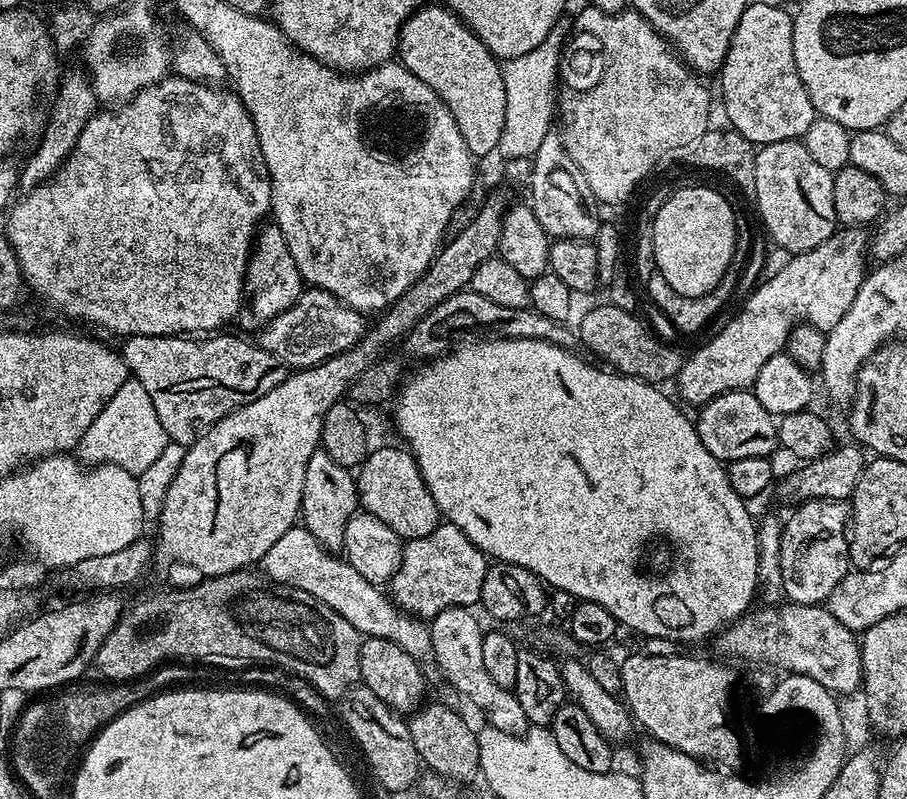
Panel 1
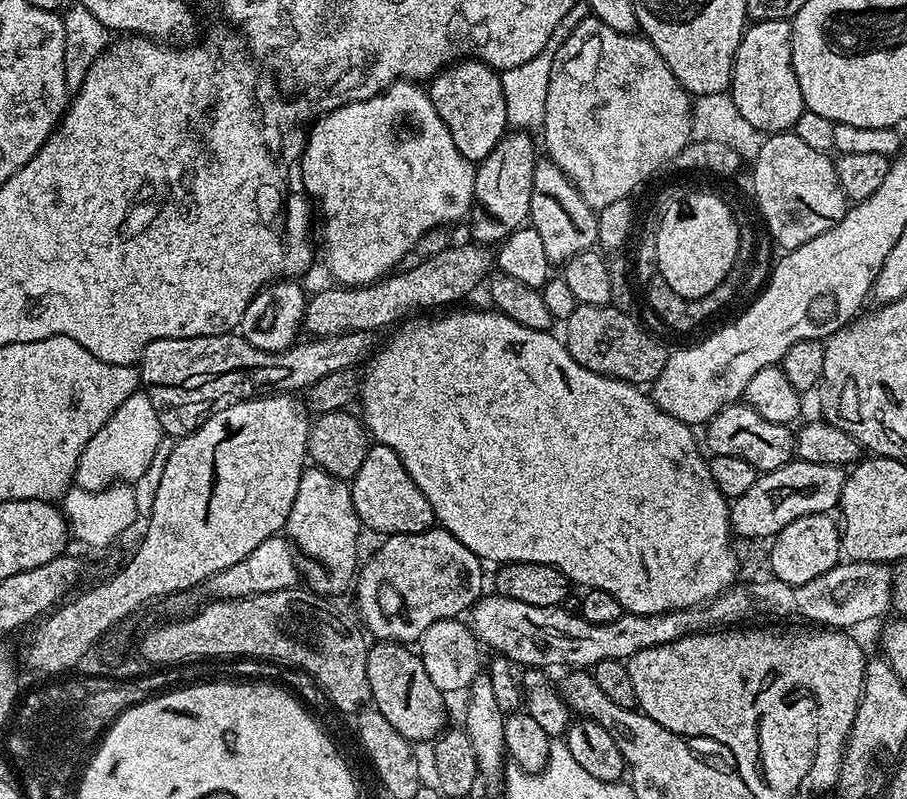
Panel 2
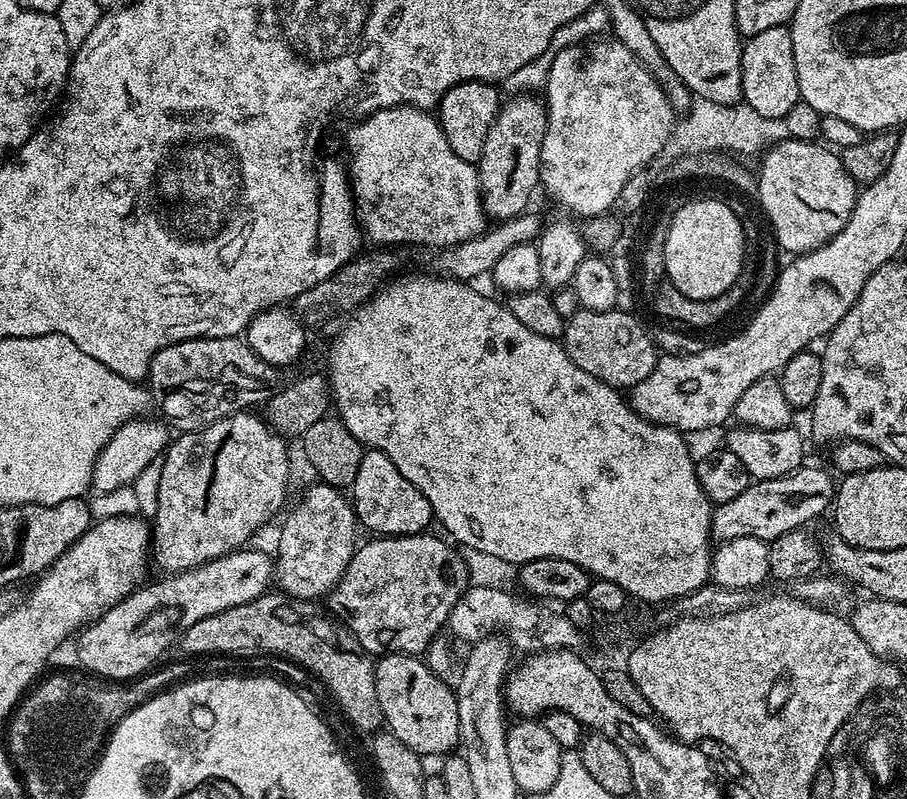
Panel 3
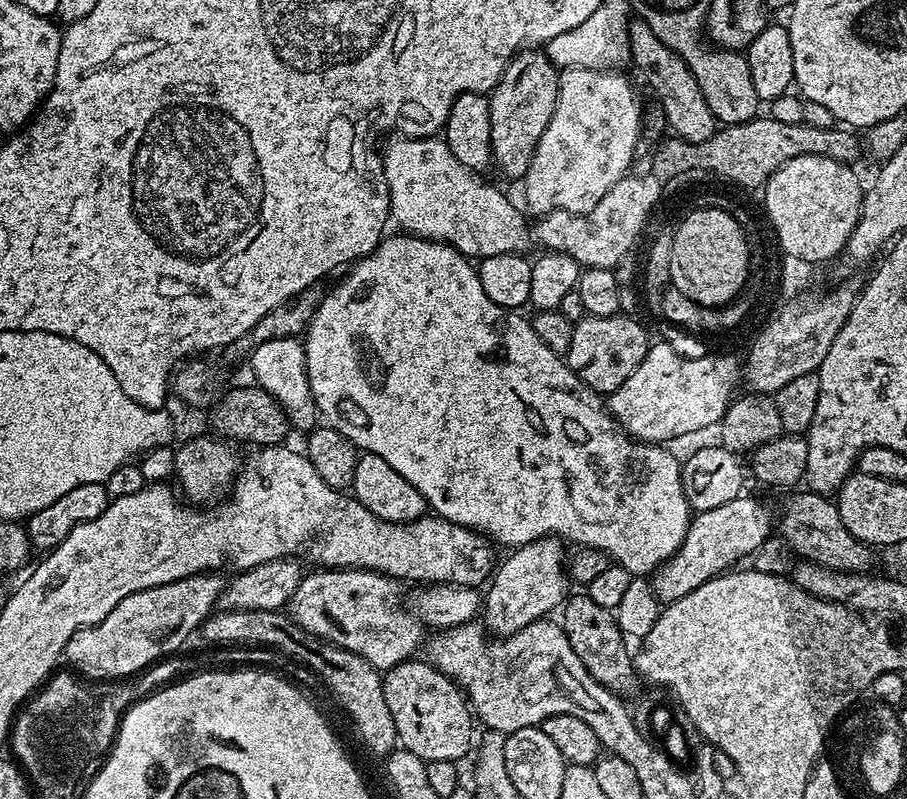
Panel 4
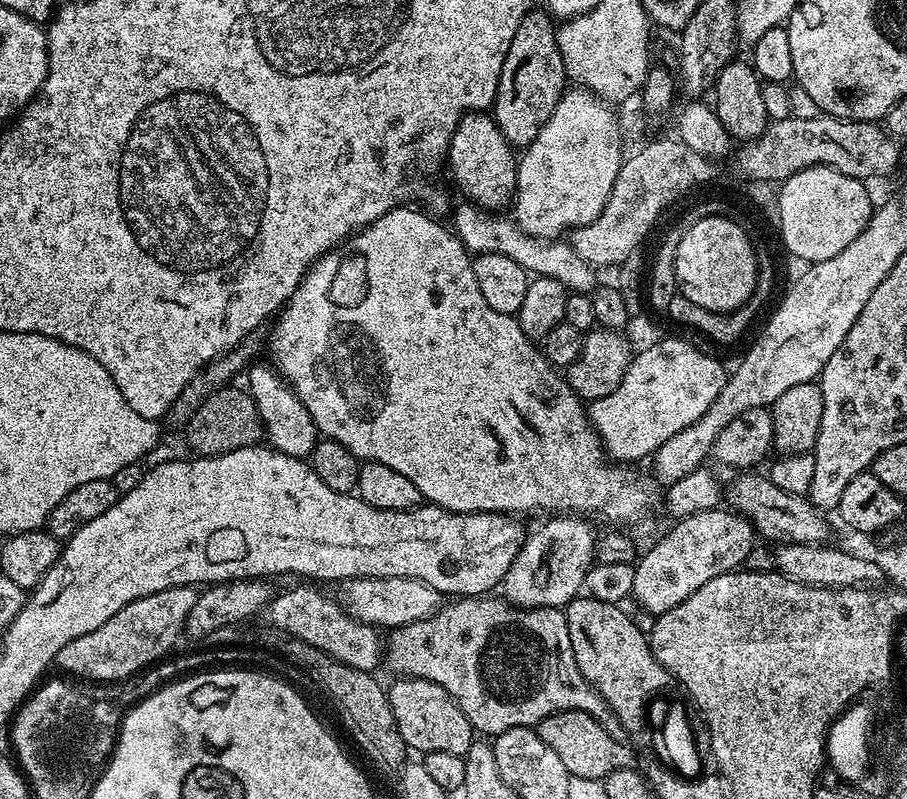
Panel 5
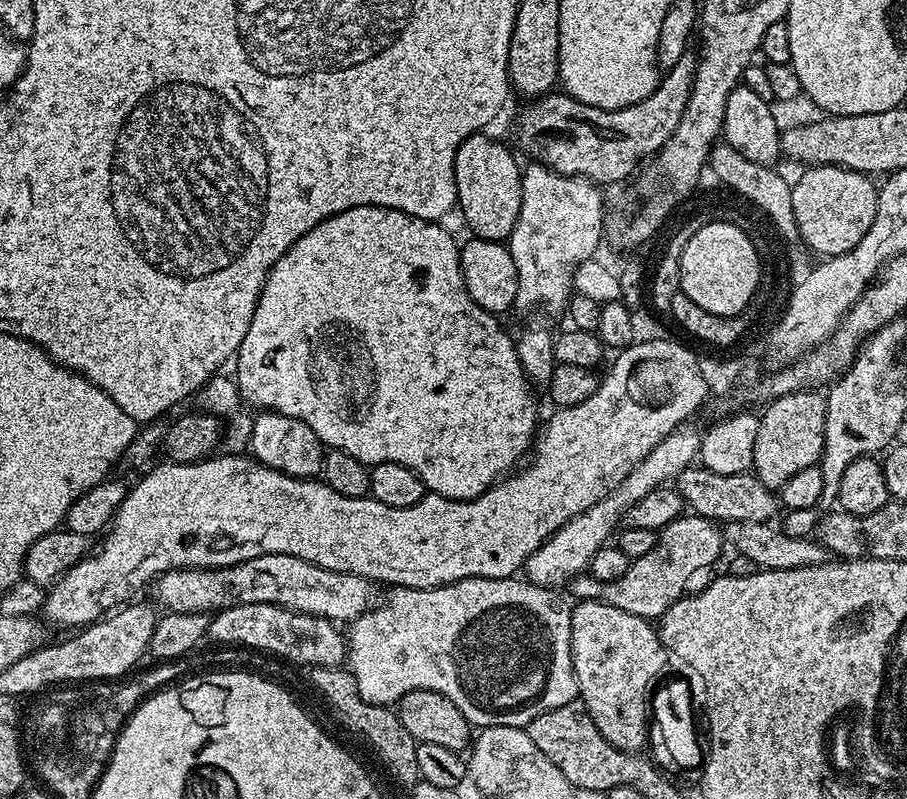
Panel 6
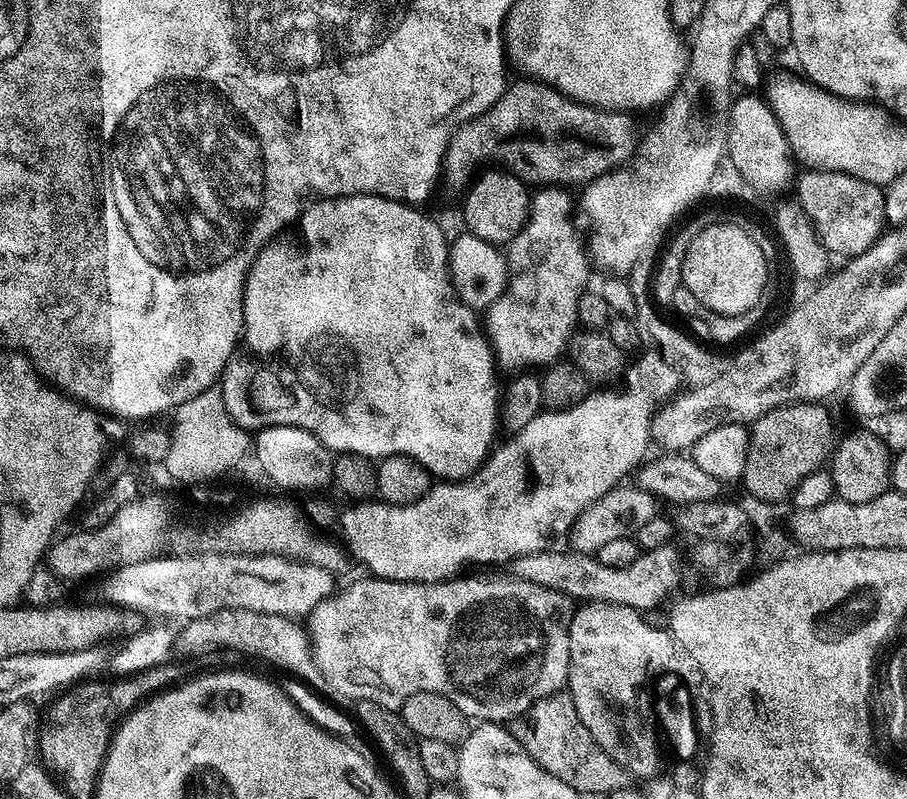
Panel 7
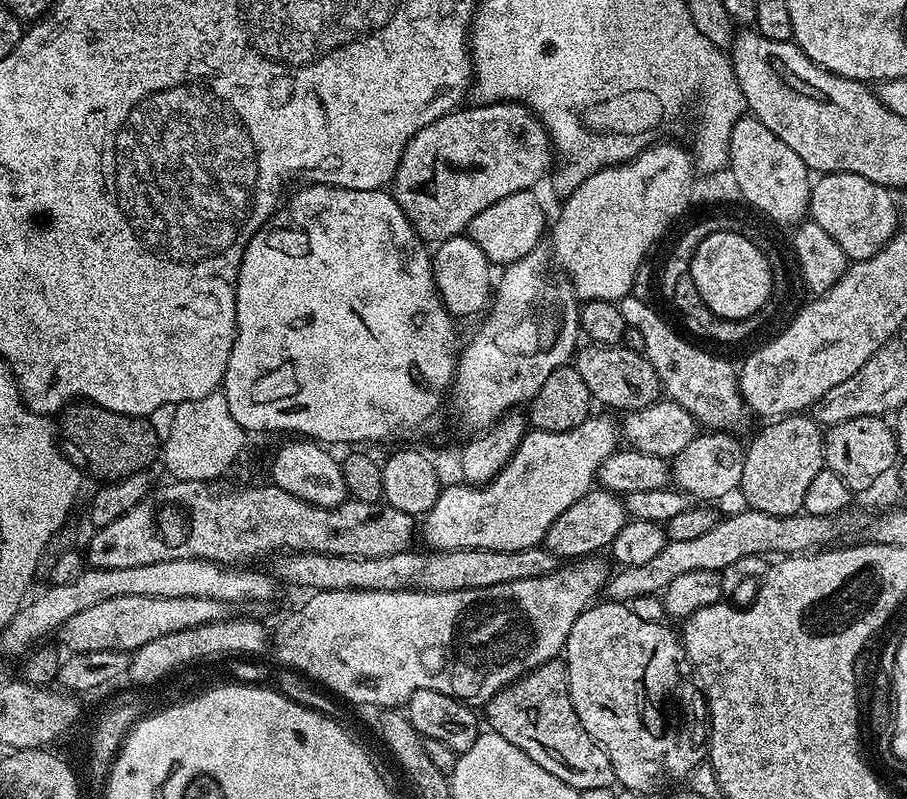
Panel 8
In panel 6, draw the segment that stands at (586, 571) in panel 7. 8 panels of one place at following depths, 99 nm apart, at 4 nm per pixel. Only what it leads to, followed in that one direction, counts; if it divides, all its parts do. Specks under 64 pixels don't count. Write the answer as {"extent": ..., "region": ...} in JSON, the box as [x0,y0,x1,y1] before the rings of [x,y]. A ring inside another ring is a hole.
{"extent":[571,514,725,622],"region":[[[681,514],[674,522],[659,529],[656,545],[642,554],[642,558],[631,561],[622,578],[605,582],[591,574],[581,574],[571,577],[572,592],[577,601],[604,600],[610,606],[618,606],[618,610],[626,610],[626,614],[656,622],[685,595],[688,579],[719,558],[720,547],[725,547],[725,544],[721,529],[713,521],[705,516]]]}

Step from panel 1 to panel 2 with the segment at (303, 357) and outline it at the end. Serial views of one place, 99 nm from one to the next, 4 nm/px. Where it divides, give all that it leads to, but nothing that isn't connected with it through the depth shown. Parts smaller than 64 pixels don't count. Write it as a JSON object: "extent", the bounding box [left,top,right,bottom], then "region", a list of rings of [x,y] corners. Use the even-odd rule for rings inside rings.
{"extent":[304,243,494,337],"region":[[[453,243],[440,254],[408,271],[400,270],[387,278],[367,286],[331,286],[321,292],[311,293],[304,306],[305,333],[313,337],[343,336],[346,332],[372,334],[375,328],[384,328],[407,314],[411,308],[430,308],[434,304],[452,306],[455,300],[468,296],[494,268],[494,252],[487,244]]]}

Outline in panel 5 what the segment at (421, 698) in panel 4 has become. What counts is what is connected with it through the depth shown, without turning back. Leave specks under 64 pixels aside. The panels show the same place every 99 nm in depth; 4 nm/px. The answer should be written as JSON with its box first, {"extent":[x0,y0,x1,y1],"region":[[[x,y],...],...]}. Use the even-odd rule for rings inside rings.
{"extent":[387,676,474,757],"region":[[[405,676],[387,685],[390,710],[394,710],[394,722],[398,722],[398,734],[402,734],[409,749],[417,748],[420,754],[443,750],[445,754],[464,757],[474,739],[474,729],[458,702],[438,682],[426,678]]]}

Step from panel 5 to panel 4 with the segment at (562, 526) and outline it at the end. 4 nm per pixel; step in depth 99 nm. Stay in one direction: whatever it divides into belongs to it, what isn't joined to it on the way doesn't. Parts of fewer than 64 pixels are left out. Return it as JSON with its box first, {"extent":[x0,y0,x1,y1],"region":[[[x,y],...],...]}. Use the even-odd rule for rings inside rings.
{"extent":[482,538,570,638],"region":[[[556,538],[535,540],[533,544],[519,545],[509,551],[512,553],[505,560],[503,557],[499,561],[487,585],[488,596],[486,592],[482,600],[483,619],[493,633],[497,632],[497,637],[503,638],[511,636],[513,632],[520,632],[528,624],[545,619],[555,608],[557,611],[563,605],[569,591],[567,588],[570,588],[563,547],[565,545]]]}

